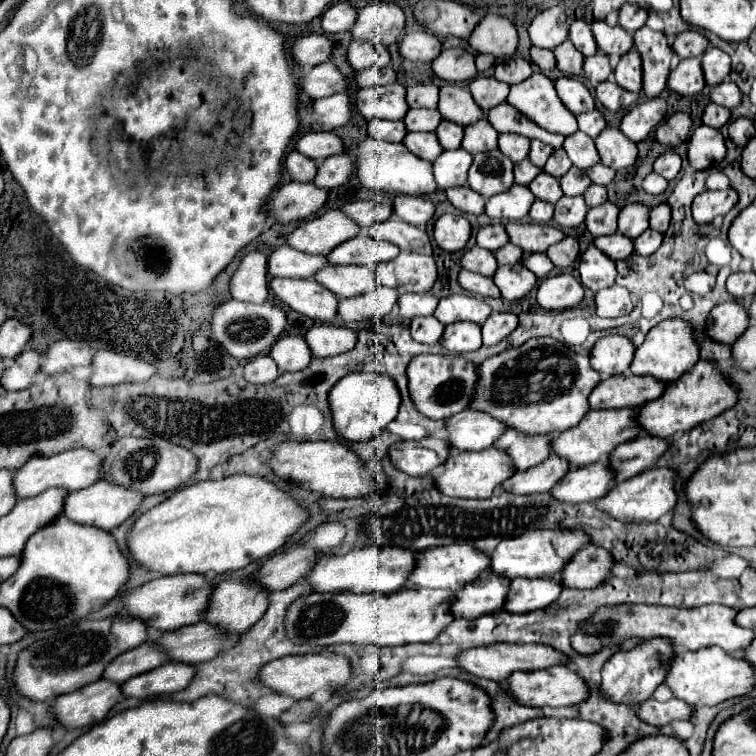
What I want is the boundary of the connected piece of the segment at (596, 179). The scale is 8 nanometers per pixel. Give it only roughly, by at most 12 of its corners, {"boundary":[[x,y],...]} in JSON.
{"boundary":[[603,164],[587,170],[593,184],[607,186],[615,170]]}

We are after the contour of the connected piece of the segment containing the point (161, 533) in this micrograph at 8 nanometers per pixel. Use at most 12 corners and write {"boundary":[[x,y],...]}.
{"boundary":[[231,474],[141,514],[127,546],[161,574],[275,554],[309,512]]}

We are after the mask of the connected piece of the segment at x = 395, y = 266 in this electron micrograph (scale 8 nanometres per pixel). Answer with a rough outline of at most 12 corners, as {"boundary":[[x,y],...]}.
{"boundary":[[401,252],[379,264],[383,286],[429,292],[437,280],[433,256]]}

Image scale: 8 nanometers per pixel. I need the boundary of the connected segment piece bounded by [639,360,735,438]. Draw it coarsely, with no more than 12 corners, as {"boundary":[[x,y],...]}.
{"boundary":[[699,360],[639,412],[657,438],[689,432],[735,404],[713,360]]}

